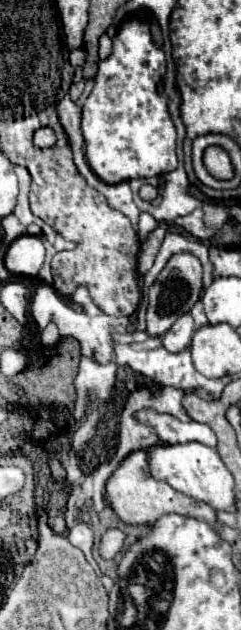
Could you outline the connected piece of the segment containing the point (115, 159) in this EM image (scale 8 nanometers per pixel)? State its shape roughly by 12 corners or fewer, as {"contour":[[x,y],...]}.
{"contour":[[124,21],[82,107],[86,159],[108,185],[165,175],[156,221],[186,193],[166,55]]}

